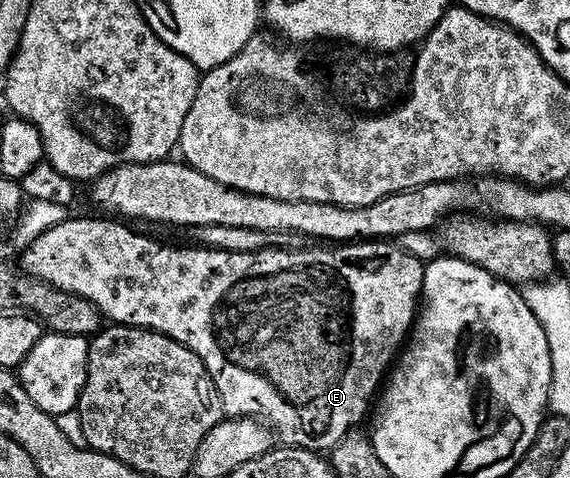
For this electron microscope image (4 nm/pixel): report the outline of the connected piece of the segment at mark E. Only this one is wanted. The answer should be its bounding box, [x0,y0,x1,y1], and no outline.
[20,215,424,451]

